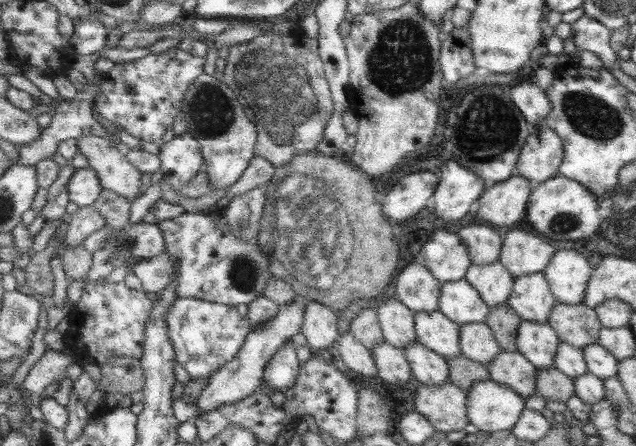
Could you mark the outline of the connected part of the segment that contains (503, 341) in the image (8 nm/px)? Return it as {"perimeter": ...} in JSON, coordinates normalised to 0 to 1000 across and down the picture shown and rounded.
{"perimeter":[[[794,677],[774,686],[761,724],[772,738],[778,762],[785,767],[786,783],[794,789],[813,789],[810,778],[813,738],[818,713]]]}

